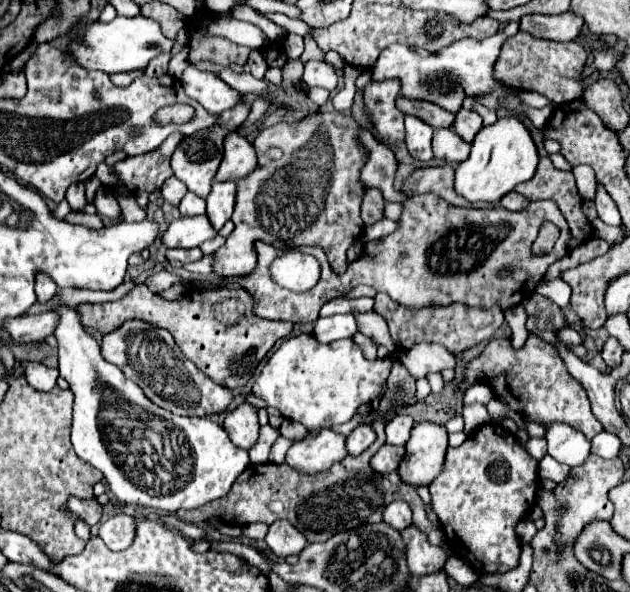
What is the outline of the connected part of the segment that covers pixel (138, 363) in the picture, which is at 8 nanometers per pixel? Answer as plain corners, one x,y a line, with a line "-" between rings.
136,319
124,323
120,329
104,335
102,357
118,365
152,403
176,415
214,415
226,411
232,403
232,391
212,383
198,367
194,367
190,359
184,357
174,337
160,327
150,327
148,323

